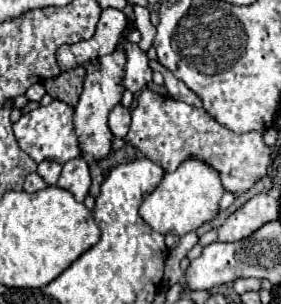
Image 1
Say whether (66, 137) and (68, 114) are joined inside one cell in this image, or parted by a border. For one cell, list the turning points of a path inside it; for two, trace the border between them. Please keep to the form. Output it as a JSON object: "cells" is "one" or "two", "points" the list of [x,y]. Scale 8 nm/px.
{"cells":"one","points":[[68,127]]}

